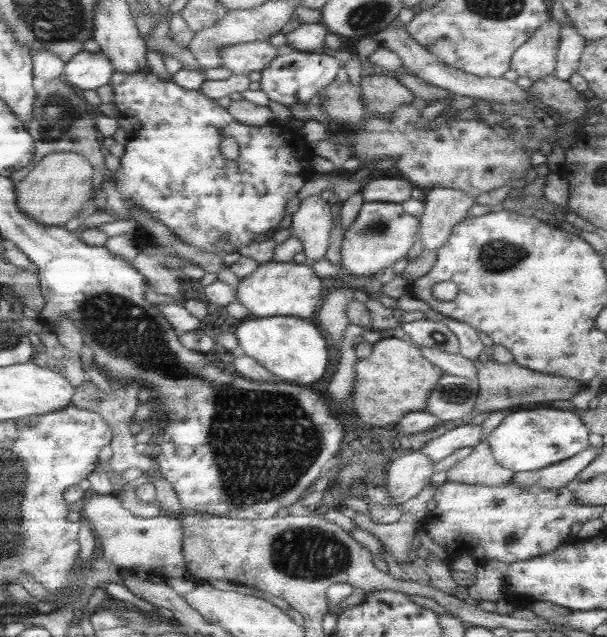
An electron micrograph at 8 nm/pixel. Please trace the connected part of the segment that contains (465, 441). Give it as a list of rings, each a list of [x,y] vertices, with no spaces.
[[[463,425],[448,430],[445,434],[432,441],[428,441],[420,454],[424,454],[432,464],[438,464],[446,456],[452,455],[456,450],[472,446],[473,448],[482,442],[482,428],[480,426]]]

